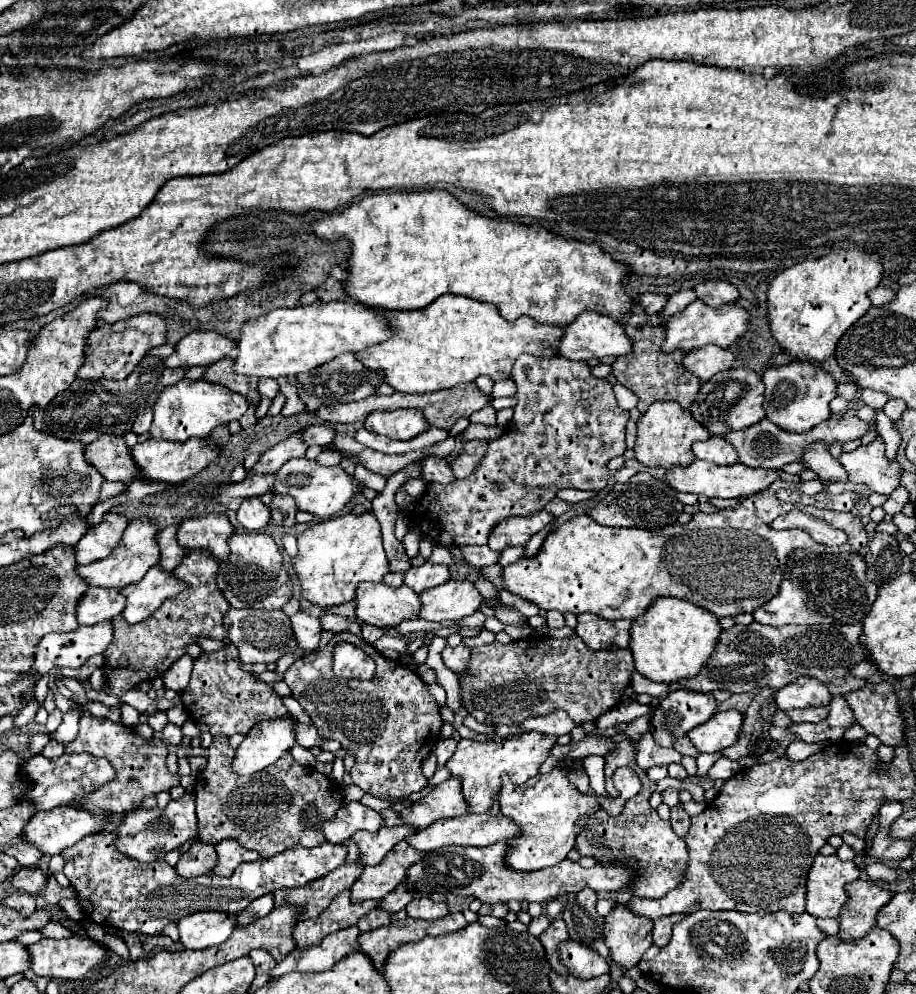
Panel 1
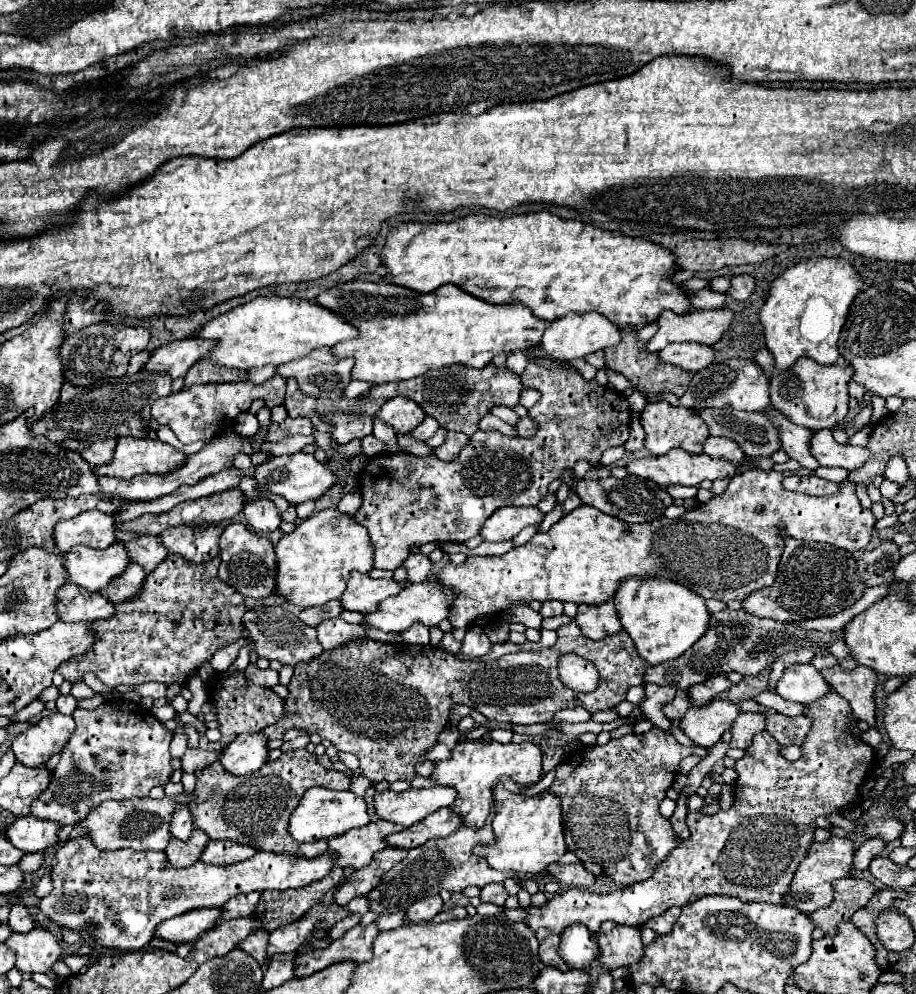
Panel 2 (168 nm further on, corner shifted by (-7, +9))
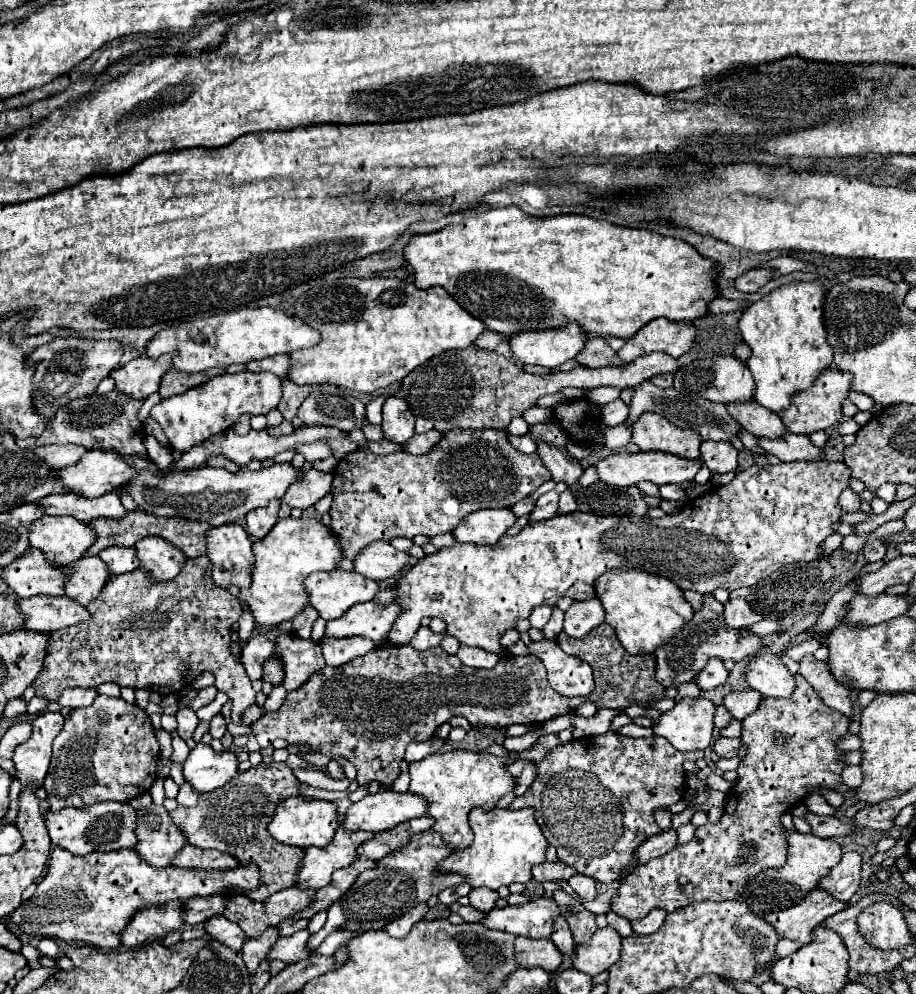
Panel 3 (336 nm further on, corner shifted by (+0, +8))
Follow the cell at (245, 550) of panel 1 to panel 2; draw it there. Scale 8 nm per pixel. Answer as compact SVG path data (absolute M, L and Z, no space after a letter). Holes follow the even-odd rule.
M231 522L221 538L219 538L219 556L221 556L221 566L219 566L219 580L241 592L243 596L251 598L265 598L271 596L275 590L275 572L277 572L277 560L273 552L273 544L269 542L267 536L251 532L245 524L241 522Z

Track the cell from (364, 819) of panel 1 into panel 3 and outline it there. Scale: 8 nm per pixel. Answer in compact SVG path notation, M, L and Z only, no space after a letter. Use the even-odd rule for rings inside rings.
M288 797L288 801L280 803L280 809L276 809L276 817L272 817L268 831L280 843L306 849L312 845L316 845L316 847L328 845L336 833L336 827L338 827L338 819L336 819L336 803L334 801Z

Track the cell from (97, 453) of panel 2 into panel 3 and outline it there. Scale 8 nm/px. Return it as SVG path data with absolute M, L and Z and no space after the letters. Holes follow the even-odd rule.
M44 445L44 447L38 447L38 455L44 461L48 461L48 465L52 465L54 469L64 469L64 467L76 465L86 451L88 449L82 445Z

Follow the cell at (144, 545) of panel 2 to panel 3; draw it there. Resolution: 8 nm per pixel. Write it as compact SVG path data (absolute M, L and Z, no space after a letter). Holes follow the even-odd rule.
M108 547L100 551L100 559L108 563L108 569L112 569L114 575L134 571L140 567L140 561L136 561L136 549L134 547Z

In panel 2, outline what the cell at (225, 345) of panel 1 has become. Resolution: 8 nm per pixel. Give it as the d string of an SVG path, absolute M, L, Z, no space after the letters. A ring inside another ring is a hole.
M183 338L183 340L171 342L171 344L163 344L151 352L151 356L143 364L141 372L169 374L171 380L183 378L197 360L207 356L207 352L213 348L213 344L215 342L201 340L201 338Z

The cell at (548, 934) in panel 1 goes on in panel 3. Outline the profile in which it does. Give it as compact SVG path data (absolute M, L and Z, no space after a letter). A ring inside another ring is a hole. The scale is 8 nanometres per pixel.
M516 937L516 957L520 957L522 967L542 967L550 973L556 973L562 963L562 953L550 939L530 939L530 937Z

